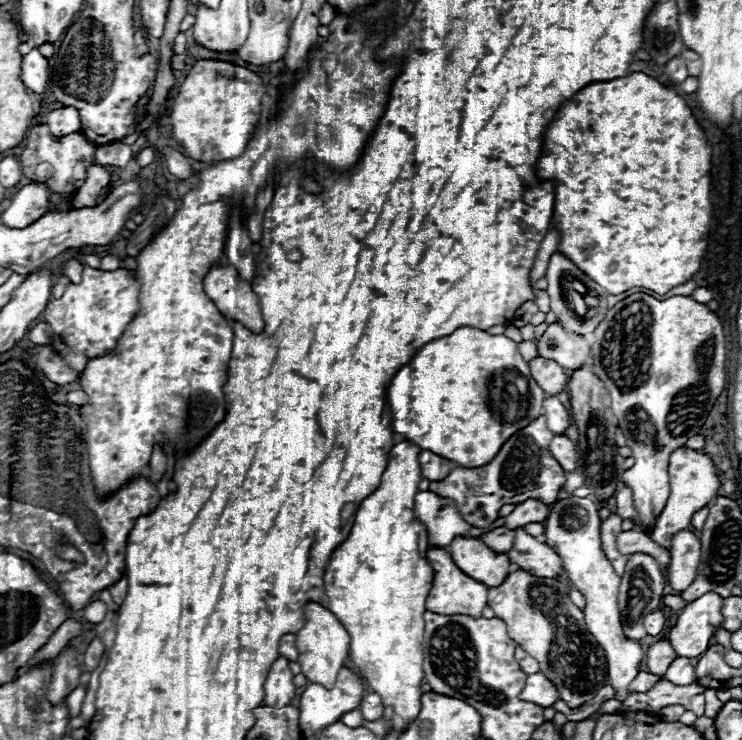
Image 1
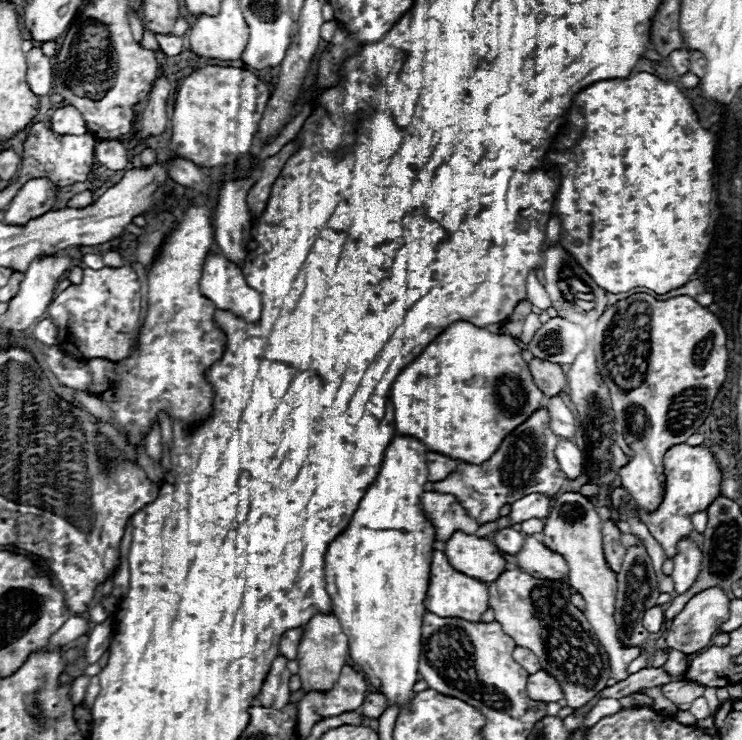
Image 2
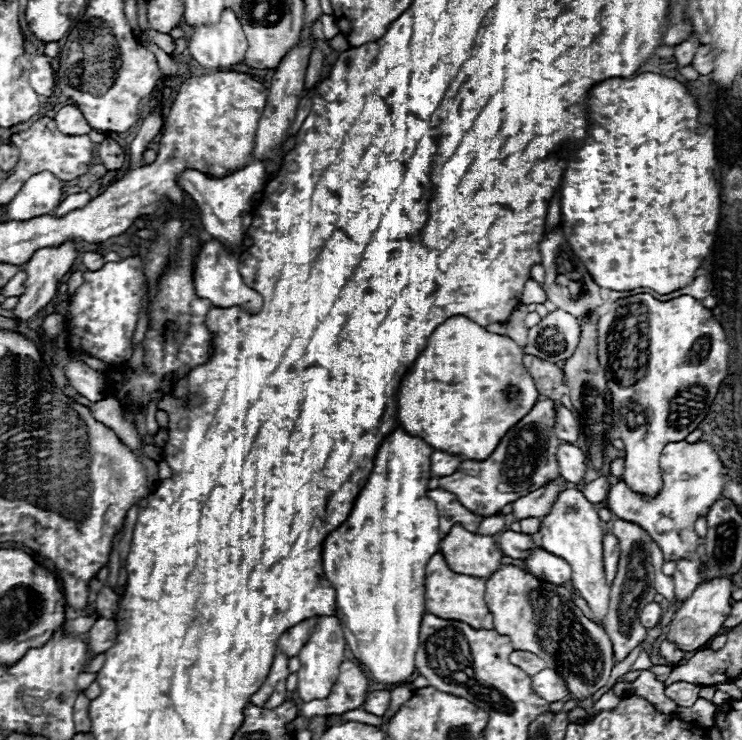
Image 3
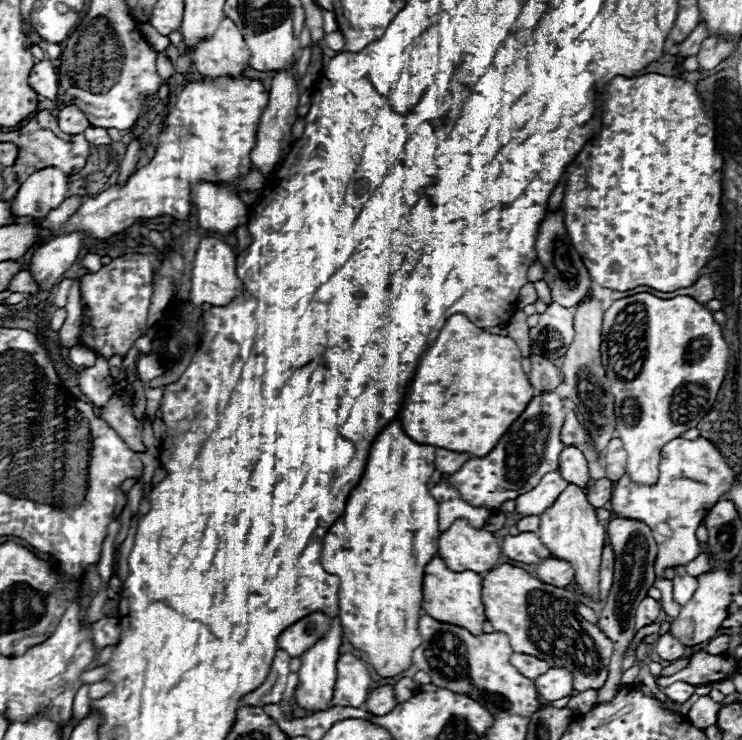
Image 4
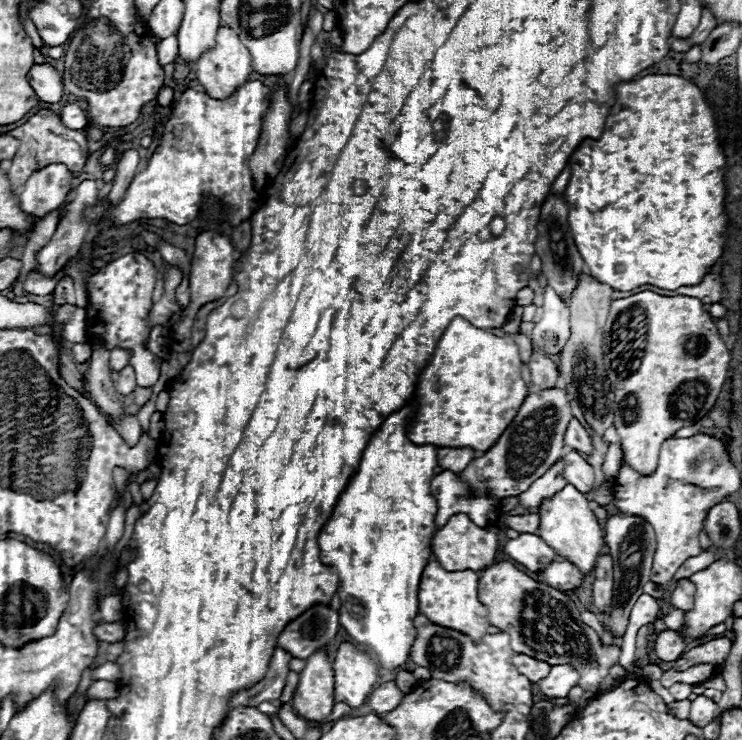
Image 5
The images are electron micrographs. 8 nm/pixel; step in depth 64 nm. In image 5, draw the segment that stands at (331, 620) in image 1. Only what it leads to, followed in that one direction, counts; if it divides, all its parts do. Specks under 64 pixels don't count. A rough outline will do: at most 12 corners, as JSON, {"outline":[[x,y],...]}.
{"outline":[[326,646],[306,658],[292,704],[308,722],[334,706]]}

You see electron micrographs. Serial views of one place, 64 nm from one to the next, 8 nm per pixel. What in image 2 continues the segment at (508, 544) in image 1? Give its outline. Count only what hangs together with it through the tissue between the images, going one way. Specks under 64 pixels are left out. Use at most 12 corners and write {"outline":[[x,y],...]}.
{"outline":[[500,528],[490,540],[502,554],[516,554],[524,536]]}

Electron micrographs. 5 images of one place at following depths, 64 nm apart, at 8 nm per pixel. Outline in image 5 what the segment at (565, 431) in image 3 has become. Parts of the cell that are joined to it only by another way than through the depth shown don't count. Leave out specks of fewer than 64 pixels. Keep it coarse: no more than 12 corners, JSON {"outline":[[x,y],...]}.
{"outline":[[572,418],[566,428],[566,446],[582,454],[592,452],[592,438]]}

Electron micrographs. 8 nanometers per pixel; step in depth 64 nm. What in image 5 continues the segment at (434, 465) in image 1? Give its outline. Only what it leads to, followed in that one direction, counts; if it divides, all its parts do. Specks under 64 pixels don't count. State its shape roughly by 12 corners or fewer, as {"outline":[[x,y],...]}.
{"outline":[[438,448],[438,466],[458,474],[480,454],[470,448]]}

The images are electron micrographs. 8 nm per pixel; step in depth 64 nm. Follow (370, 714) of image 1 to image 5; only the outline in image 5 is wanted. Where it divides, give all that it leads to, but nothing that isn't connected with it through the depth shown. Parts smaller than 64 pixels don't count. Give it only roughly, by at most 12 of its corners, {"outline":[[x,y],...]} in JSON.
{"outline":[[384,682],[366,704],[378,716],[402,702],[396,682]]}

